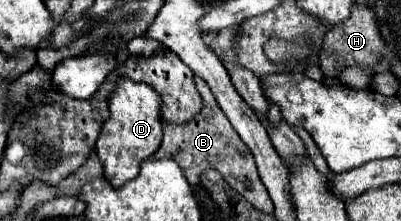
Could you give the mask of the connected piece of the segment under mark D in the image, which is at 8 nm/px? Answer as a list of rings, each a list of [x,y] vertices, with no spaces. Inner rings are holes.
[[[128,77],[116,79],[116,87],[110,93],[108,109],[110,117],[104,121],[100,137],[96,141],[96,153],[104,165],[104,175],[114,187],[122,187],[134,179],[140,171],[140,163],[146,161],[162,143],[162,115],[160,97],[152,87],[134,83]]]

